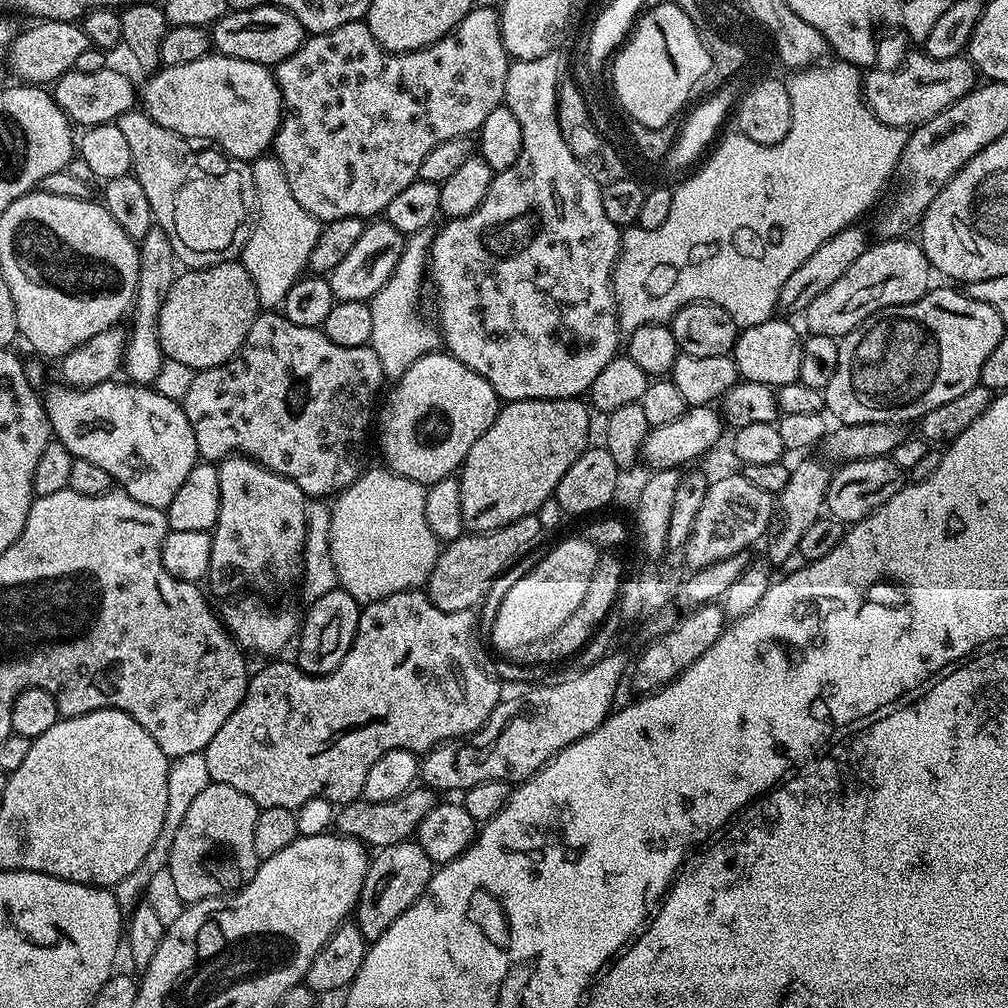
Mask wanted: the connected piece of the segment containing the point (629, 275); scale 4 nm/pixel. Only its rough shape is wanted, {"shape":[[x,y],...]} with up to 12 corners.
{"shape":[[862,72],[787,77],[782,142],[726,137],[623,229],[621,333],[786,278],[875,202],[909,133]]}

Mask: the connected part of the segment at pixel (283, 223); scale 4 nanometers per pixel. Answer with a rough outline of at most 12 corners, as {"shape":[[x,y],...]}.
{"shape":[[271,155],[251,161],[242,263],[261,309],[281,307],[322,224]]}

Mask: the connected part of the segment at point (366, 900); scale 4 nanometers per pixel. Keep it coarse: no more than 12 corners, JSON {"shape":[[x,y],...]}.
{"shape":[[412,840],[379,849],[354,922],[365,941],[428,891],[434,865]]}

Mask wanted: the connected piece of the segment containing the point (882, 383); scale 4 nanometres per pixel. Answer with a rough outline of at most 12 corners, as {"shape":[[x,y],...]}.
{"shape":[[933,287],[839,341],[844,426],[904,426],[980,383],[1006,325]]}

